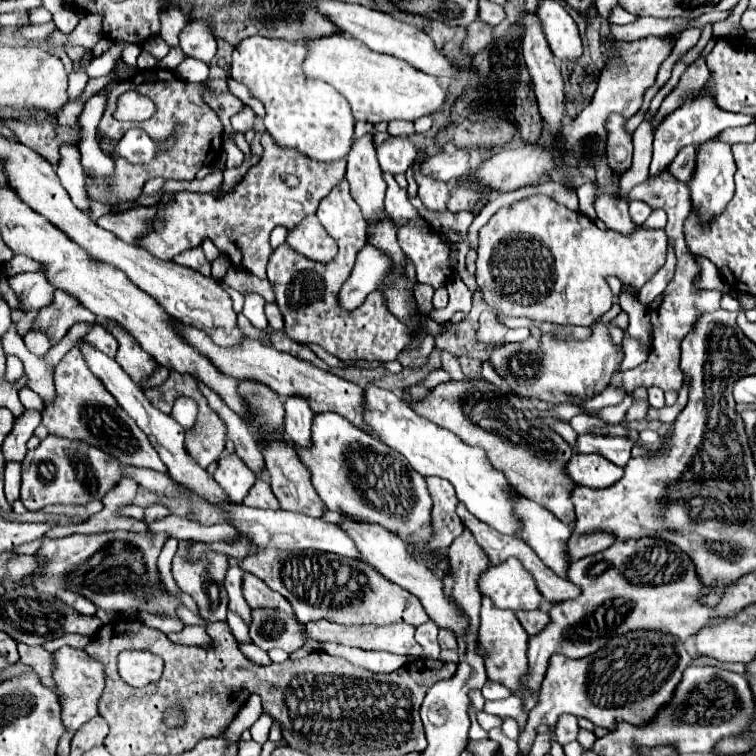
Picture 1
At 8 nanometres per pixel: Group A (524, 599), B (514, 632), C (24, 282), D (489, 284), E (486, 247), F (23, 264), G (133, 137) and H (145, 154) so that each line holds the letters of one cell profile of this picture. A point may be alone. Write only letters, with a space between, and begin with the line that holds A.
A
B
C
D E
F
G H

